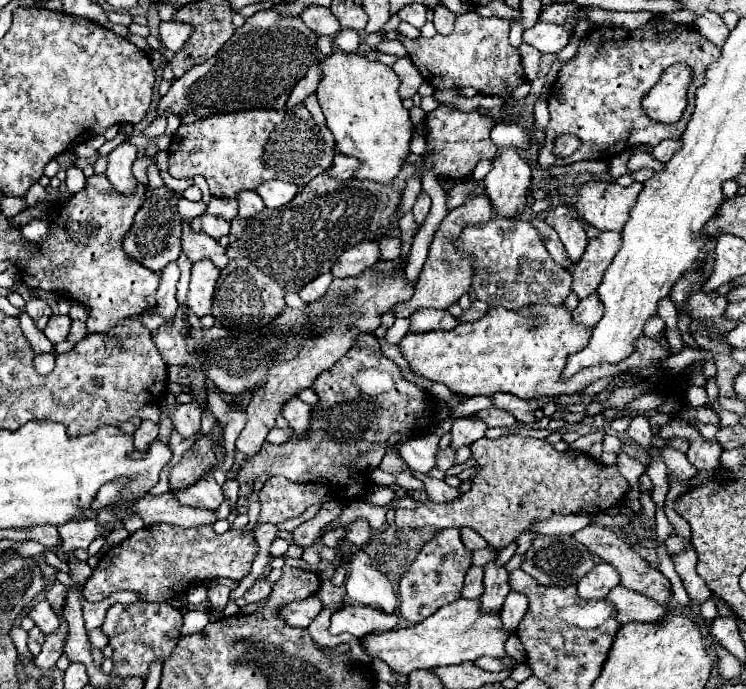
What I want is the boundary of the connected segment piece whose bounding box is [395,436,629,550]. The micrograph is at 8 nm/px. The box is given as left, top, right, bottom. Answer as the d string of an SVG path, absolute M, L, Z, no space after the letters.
M503 436L505 440L477 440L473 450L473 460L481 464L481 472L473 474L473 486L469 492L459 496L453 502L437 504L437 502L417 502L417 508L405 510L399 508L395 514L395 524L399 528L423 528L423 526L435 526L435 528L473 528L479 532L489 546L501 550L509 546L519 534L525 530L531 530L535 522L551 518L555 514L567 516L567 514L599 514L609 508L615 508L623 502L625 494L629 492L629 482L619 474L617 464L603 466L595 458L587 458L589 454L567 450L557 452L547 440L537 438L523 438L523 436Z

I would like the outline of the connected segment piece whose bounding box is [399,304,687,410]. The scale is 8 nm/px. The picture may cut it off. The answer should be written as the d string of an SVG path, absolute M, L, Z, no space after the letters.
M565 304L527 306L519 312L511 312L507 308L491 308L481 320L473 324L461 322L453 330L407 334L399 342L399 348L401 354L409 360L415 374L421 374L431 382L441 382L455 394L491 396L495 392L509 392L525 400L541 396L557 398L563 394L581 394L589 384L601 378L629 374L633 378L647 380L657 394L675 398L681 404L681 410L687 406L683 398L685 384L681 388L681 378L685 378L685 374L673 376L671 372L661 368L661 362L671 354L665 334L661 334L659 338L639 336L639 340L635 342L635 352L619 364L595 364L577 372L575 380L563 378L561 372L565 368L567 356L585 348L589 334L591 326L575 324Z

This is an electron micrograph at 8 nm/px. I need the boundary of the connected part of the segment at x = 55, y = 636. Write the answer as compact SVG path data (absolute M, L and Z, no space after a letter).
M63 620L63 630L55 630L45 636L45 642L41 646L41 654L35 658L35 664L39 668L51 668L63 654L63 640L67 638L67 622Z

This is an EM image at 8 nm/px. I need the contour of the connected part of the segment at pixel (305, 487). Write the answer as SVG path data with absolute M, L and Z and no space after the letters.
M281 476L269 478L259 492L263 506L259 522L283 522L301 516L309 506L327 502L329 498L329 488L323 484L297 484Z

